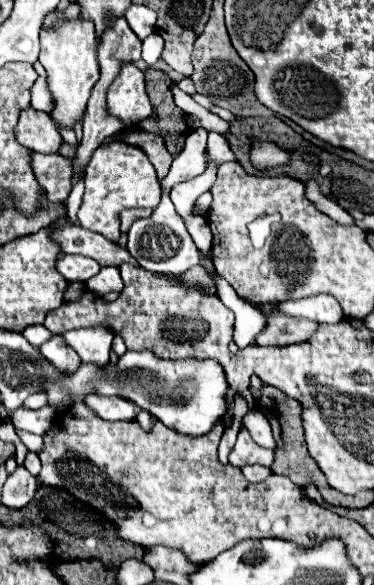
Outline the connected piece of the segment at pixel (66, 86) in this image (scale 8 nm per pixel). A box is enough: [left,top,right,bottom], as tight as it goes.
[40,18,100,130]

